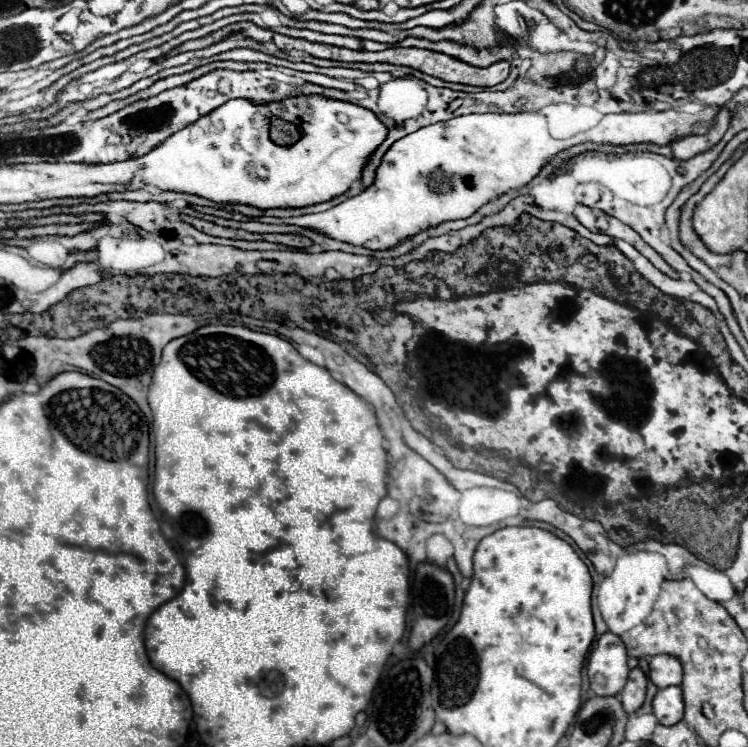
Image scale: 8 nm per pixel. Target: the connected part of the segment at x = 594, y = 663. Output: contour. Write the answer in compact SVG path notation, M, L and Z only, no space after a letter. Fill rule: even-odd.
M605 632L589 654L589 686L597 696L617 696L629 676L625 644L619 636Z

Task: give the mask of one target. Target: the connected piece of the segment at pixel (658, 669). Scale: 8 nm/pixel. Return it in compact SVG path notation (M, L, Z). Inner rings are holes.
M659 654L649 660L649 680L657 688L667 688L667 686L677 686L681 684L681 662L675 656Z

